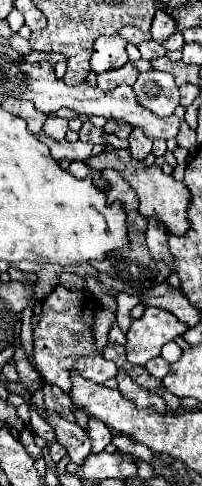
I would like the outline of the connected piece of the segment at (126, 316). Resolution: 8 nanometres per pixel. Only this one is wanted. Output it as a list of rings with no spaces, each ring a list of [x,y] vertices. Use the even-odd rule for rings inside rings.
[[[119,293],[116,296],[117,301],[117,311],[116,311],[116,319],[118,325],[121,327],[123,332],[126,334],[131,325],[132,319],[130,318],[130,311],[137,304],[141,303],[140,295],[136,293],[136,295],[128,295],[127,293]]]

